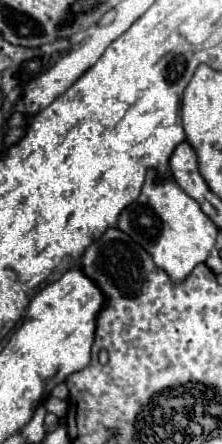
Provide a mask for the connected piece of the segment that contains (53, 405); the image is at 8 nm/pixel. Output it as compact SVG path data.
M49 396L49 398L45 400L45 408L47 408L47 412L57 414L57 418L63 418L63 416L65 416L65 412L67 412L67 402L65 402L65 400L59 400L59 398Z

